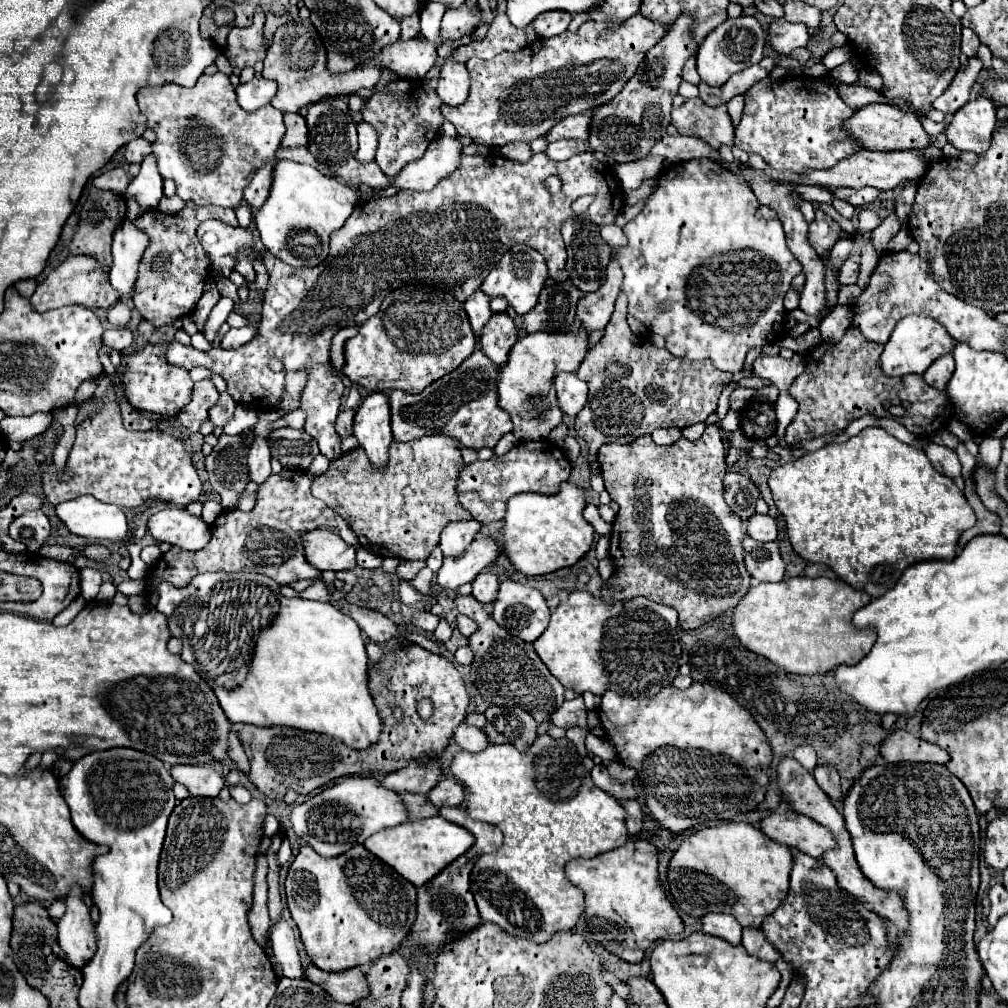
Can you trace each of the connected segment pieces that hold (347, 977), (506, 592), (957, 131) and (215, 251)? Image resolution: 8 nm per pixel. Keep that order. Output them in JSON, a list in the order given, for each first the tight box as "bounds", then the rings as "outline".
[{"bounds":[306,966,370,1004],"outline":[[[308,966],[306,978],[314,984],[320,984],[334,1000],[342,1004],[354,1004],[370,994],[366,976],[360,968],[350,968],[344,972],[324,972],[316,966]]]},{"bounds":[492,580,550,642],"outline":[[[506,580],[500,584],[492,618],[512,636],[534,642],[550,622],[550,610],[544,596],[530,586]]]},{"bounds":[946,96,996,154],"outline":[[[978,96],[964,104],[946,128],[948,142],[960,152],[982,154],[990,146],[996,128],[996,106],[986,96]]]},{"bounds":[198,220,254,276],"outline":[[[206,220],[198,228],[198,240],[212,258],[216,276],[230,276],[240,248],[254,248],[254,238],[248,228],[226,226],[218,220]]]}]

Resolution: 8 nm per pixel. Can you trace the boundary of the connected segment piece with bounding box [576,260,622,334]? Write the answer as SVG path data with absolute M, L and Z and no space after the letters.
M610 262L606 270L608 278L606 284L592 292L584 294L578 302L578 318L582 320L582 326L592 334L594 330L604 330L610 322L610 316L614 312L614 302L622 286L622 270L618 268L618 262Z

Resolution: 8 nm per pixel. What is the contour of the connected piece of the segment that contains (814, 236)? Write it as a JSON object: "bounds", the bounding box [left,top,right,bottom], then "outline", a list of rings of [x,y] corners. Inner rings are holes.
{"bounds":[810,204,850,254],"outline":[[[816,204],[816,218],[810,224],[810,242],[816,248],[818,254],[826,254],[834,248],[834,244],[842,238],[850,238],[850,234],[846,234],[838,222],[834,222],[830,216],[826,216],[826,212],[822,212]]]}

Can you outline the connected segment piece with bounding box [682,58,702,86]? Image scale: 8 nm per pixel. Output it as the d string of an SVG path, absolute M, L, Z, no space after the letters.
M690 58L690 60L686 62L684 72L682 72L682 78L684 78L686 82L690 82L690 84L696 84L696 86L702 82L700 76L698 76L698 72L696 72L696 60L694 60L694 58Z

